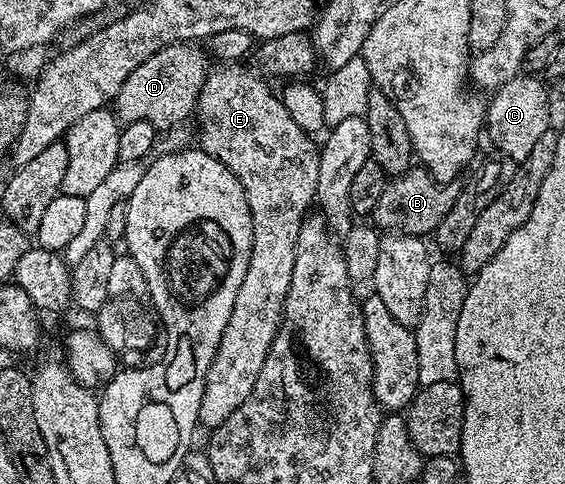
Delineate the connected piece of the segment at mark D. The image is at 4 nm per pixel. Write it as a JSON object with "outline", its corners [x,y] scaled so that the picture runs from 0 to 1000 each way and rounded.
{"outline":[[[349,89],[290,95],[227,155],[198,209],[198,229],[216,256],[269,252],[269,260],[281,269],[313,267],[308,264],[313,256],[345,238],[350,196],[373,140],[375,124],[366,101]]]}

